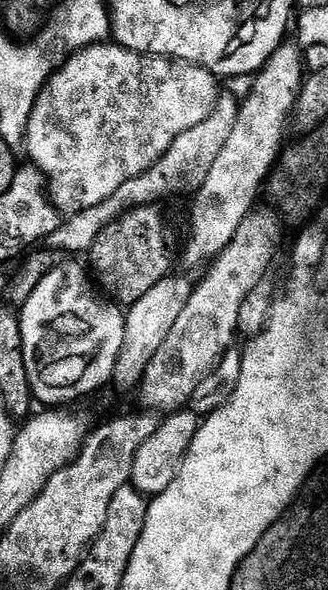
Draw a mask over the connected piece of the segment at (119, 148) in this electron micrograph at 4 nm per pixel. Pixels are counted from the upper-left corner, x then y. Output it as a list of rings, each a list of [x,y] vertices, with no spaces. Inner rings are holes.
[[[91,43],[86,47],[80,48],[78,51],[72,52],[68,57],[71,58],[60,69],[56,68],[51,73],[42,92],[39,93],[35,108],[30,119],[28,119],[25,138],[27,137],[27,153],[35,160],[32,161],[34,168],[38,169],[49,182],[50,200],[60,210],[66,211],[68,209],[67,213],[72,215],[79,213],[82,209],[91,208],[105,199],[109,199],[127,180],[131,180],[135,176],[140,176],[143,172],[149,171],[165,155],[179,135],[184,134],[191,127],[196,127],[210,115],[221,89],[220,86],[215,86],[218,85],[217,78],[208,69],[201,68],[200,65],[190,65],[184,61],[173,61],[169,57],[149,57],[146,53],[134,53],[114,43]]]

